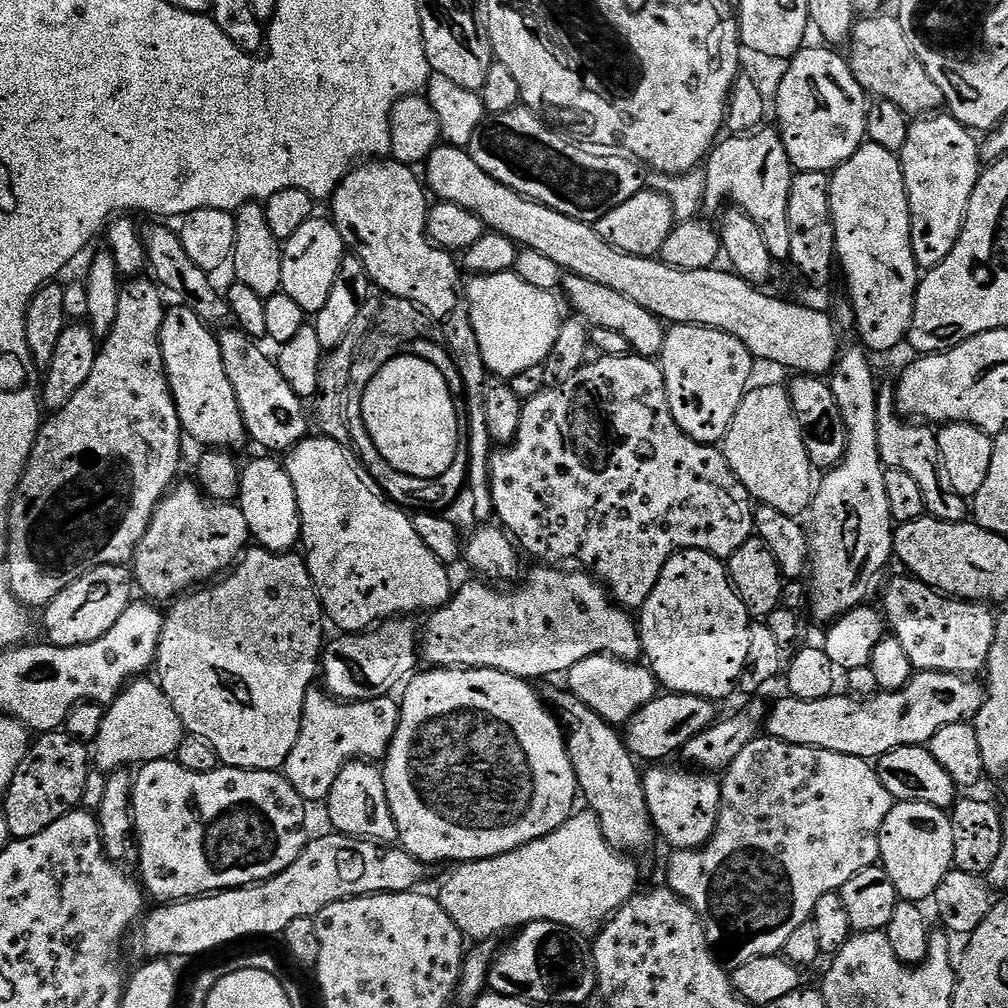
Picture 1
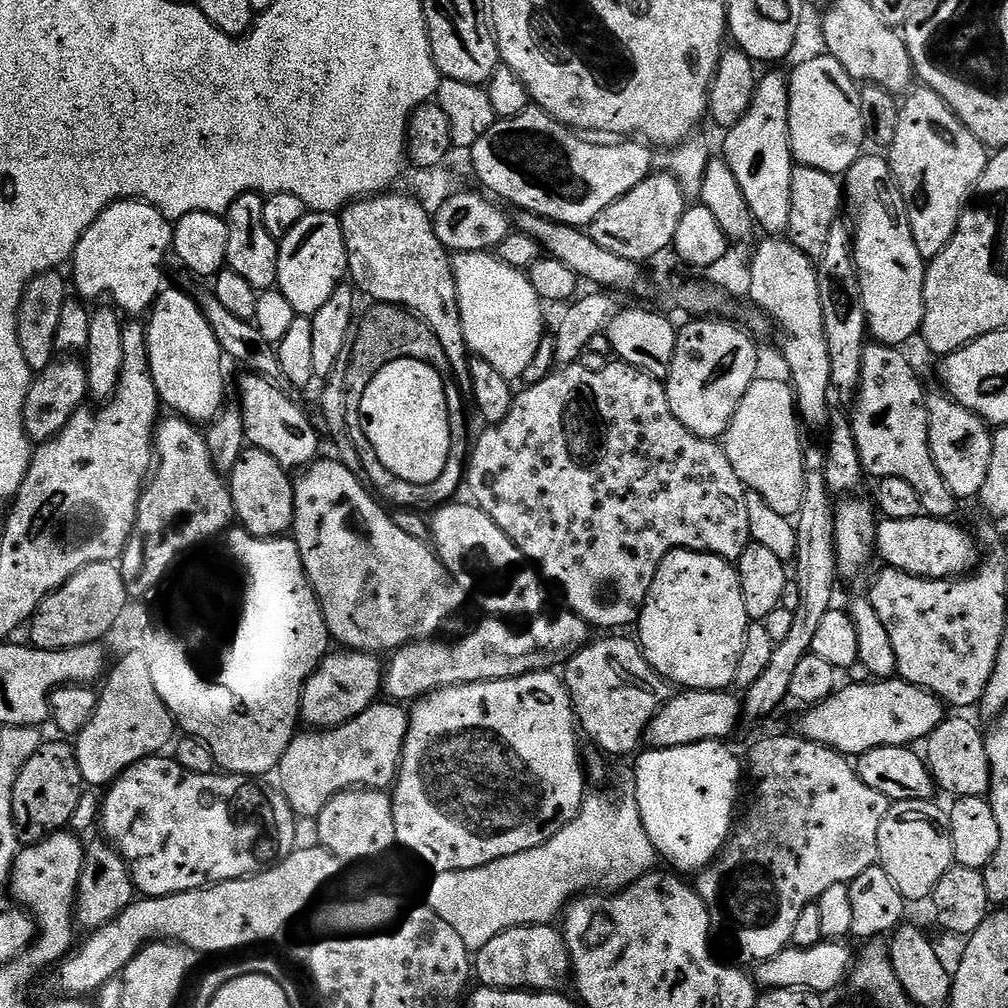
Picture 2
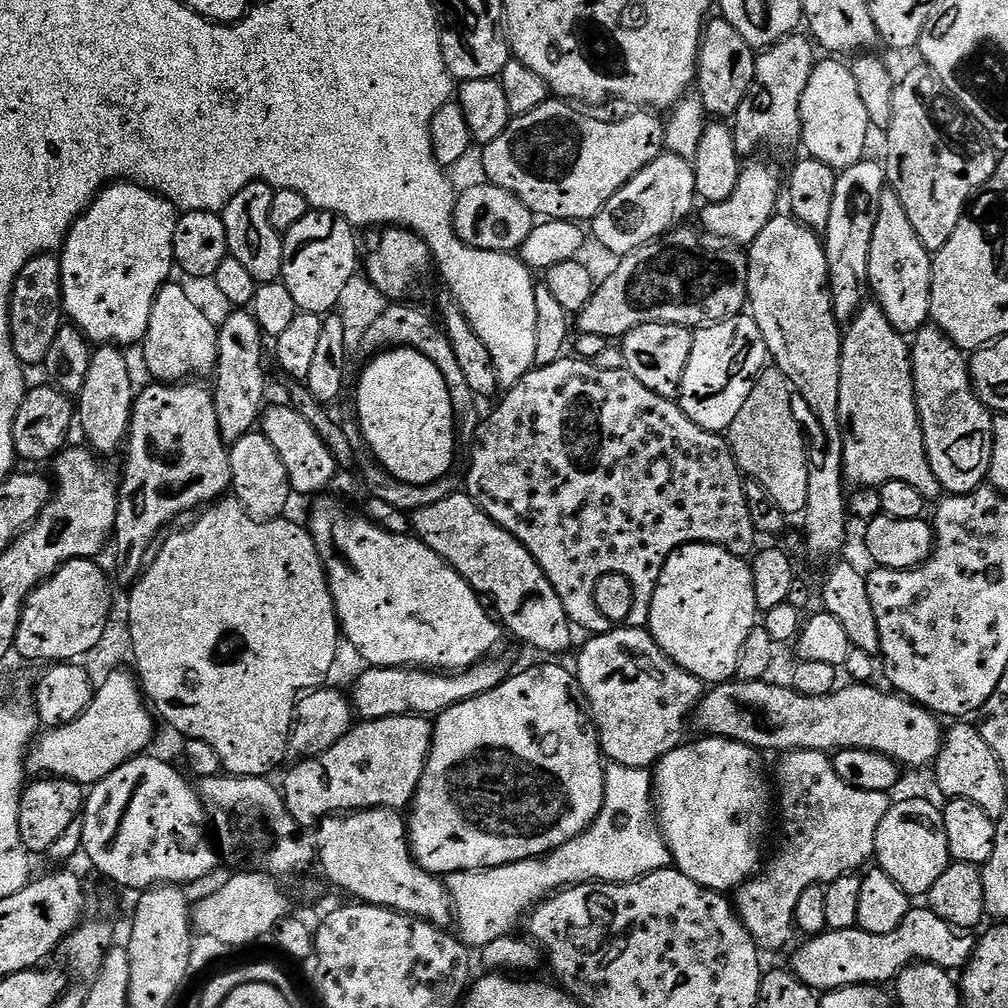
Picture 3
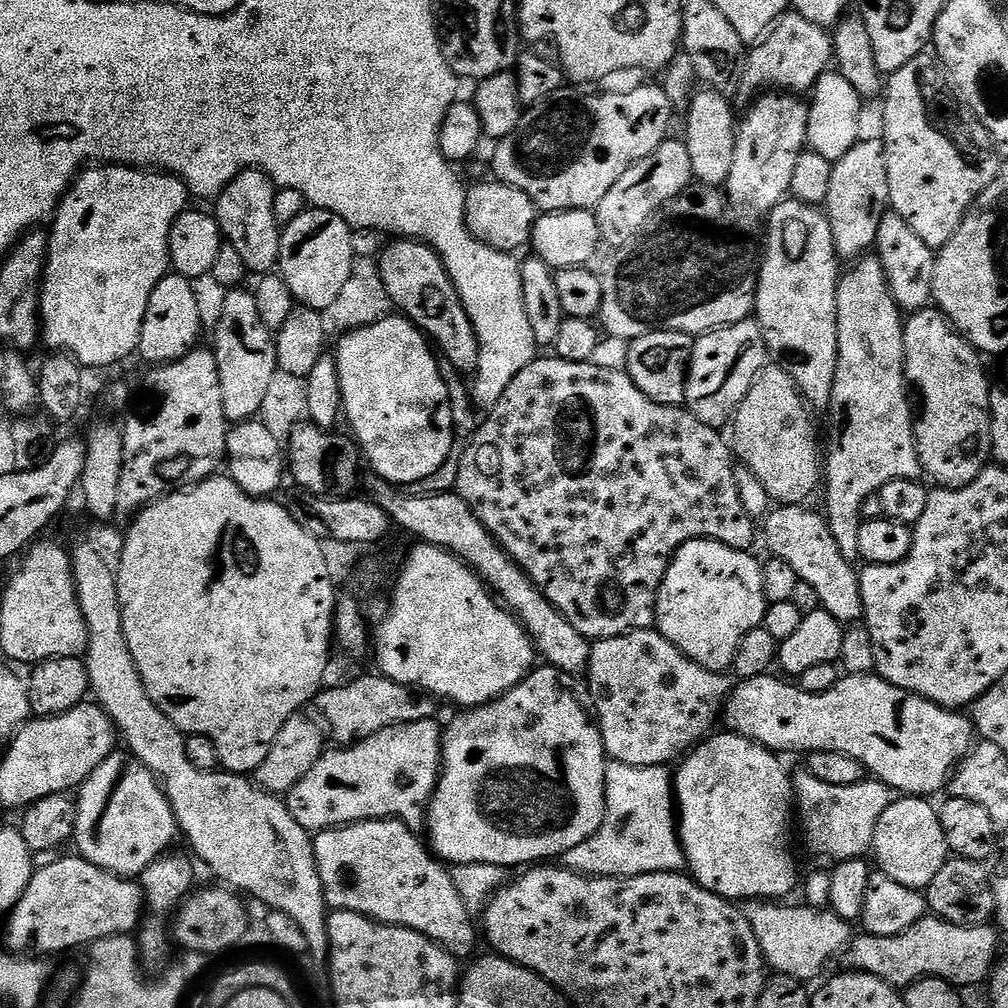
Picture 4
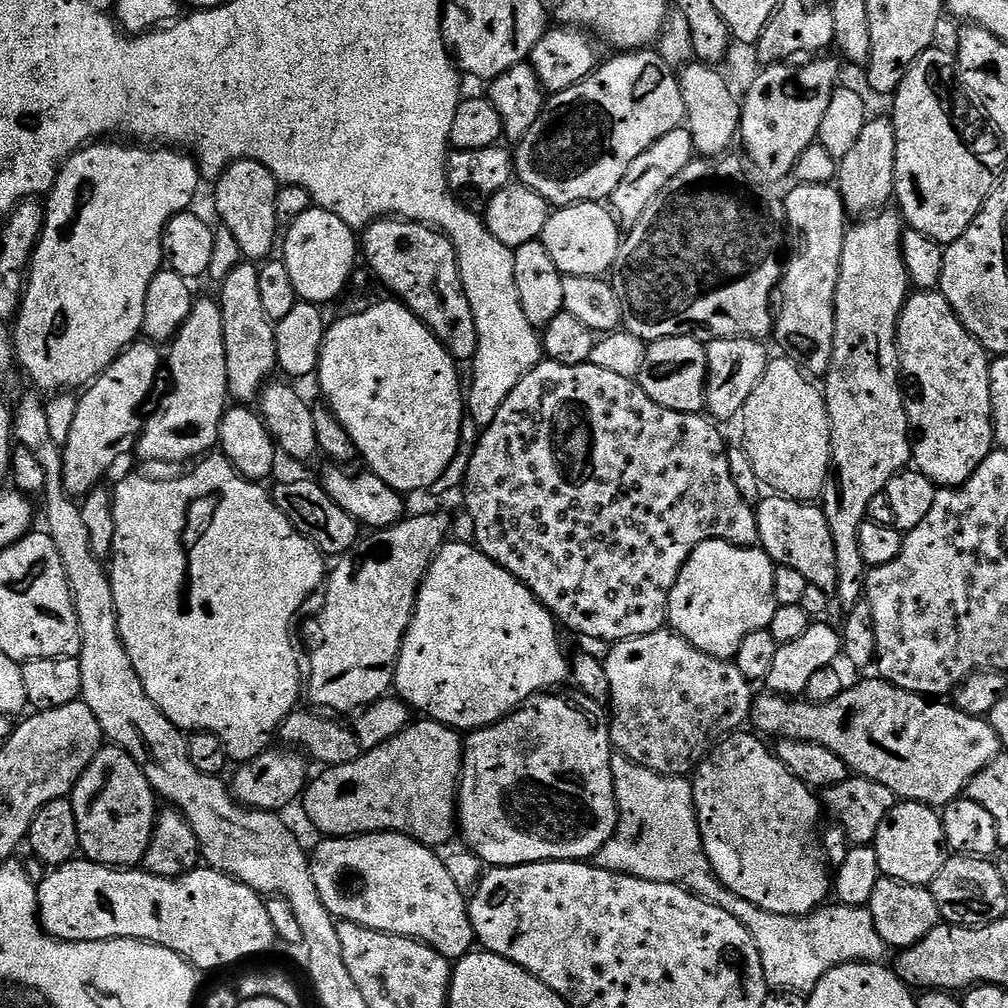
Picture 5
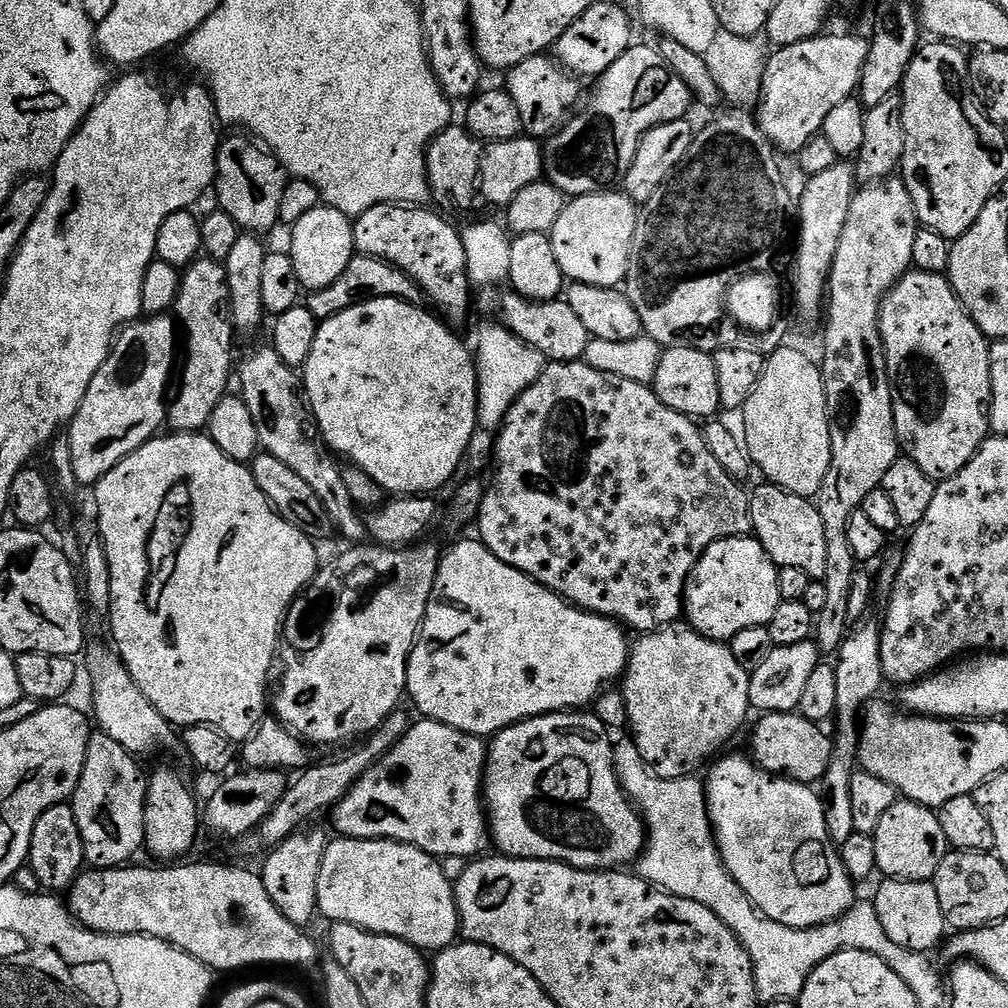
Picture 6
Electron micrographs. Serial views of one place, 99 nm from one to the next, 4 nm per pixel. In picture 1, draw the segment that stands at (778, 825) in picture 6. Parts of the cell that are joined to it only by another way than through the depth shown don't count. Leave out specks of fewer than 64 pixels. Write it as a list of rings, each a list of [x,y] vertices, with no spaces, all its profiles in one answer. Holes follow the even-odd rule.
[[[652,766],[643,773],[644,789],[646,790],[646,802],[650,810],[652,824],[656,827],[659,839],[664,840],[676,850],[691,850],[703,848],[716,829],[716,819],[720,813],[720,785],[711,775],[702,774],[697,776],[693,771],[671,772],[668,766]]]

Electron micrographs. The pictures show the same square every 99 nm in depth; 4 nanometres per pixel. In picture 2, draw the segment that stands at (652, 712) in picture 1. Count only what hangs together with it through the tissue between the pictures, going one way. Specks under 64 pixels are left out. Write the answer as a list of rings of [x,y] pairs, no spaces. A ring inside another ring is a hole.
[[[684,690],[676,694],[680,696],[673,695],[650,722],[646,733],[647,743],[654,748],[673,748],[703,740],[727,741],[728,735],[739,726],[740,716],[742,717],[741,697],[731,696],[732,694],[728,690],[722,692]]]

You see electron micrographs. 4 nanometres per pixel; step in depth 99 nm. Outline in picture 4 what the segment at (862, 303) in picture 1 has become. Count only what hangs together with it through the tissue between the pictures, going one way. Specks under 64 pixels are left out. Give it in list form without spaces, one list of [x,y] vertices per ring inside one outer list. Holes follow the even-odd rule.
[[[891,210],[885,212],[882,222],[878,226],[878,238],[874,248],[878,253],[879,260],[884,264],[892,297],[896,299],[896,303],[900,305],[901,309],[905,313],[911,314],[929,307],[933,303],[932,279],[934,278],[936,256],[933,249],[928,248],[926,242],[922,242],[922,238],[918,238],[918,234],[914,234],[914,230],[910,230],[910,226],[906,226],[906,222],[902,222],[902,218],[897,212]]]

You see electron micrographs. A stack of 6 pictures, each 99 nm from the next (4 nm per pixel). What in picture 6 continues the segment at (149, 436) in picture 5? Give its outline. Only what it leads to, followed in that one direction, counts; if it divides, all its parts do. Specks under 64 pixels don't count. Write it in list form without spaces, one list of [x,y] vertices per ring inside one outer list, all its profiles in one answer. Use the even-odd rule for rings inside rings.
[[[197,258],[183,269],[174,316],[183,335],[184,332],[188,335],[188,357],[184,360],[180,393],[171,397],[166,408],[166,424],[172,432],[200,432],[207,429],[208,419],[214,414],[214,406],[218,406],[218,402],[229,395],[228,379],[231,376],[233,379],[234,376],[234,329],[230,319],[229,302],[228,275],[221,261]]]

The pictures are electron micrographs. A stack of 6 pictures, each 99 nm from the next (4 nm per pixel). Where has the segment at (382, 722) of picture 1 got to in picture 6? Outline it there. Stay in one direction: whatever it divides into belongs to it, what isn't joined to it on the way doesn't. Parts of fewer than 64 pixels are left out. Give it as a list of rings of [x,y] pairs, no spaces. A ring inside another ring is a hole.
[[[420,718],[387,754],[331,809],[341,837],[353,840],[397,840],[428,852],[431,856],[476,858],[485,851],[486,808],[482,803],[482,781],[486,744],[481,737],[454,730],[437,720]]]

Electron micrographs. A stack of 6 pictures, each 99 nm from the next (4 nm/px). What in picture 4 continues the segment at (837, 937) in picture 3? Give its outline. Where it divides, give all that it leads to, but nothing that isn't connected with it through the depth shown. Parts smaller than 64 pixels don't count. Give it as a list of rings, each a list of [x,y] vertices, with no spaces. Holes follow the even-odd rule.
[[[926,914],[902,934],[857,935],[846,949],[846,957],[855,971],[882,978],[898,990],[909,988],[927,976],[945,980],[947,984],[965,990],[971,984],[980,984],[983,980],[985,983],[991,977],[1001,955],[1000,939],[1001,933],[991,923],[954,926],[939,916]]]

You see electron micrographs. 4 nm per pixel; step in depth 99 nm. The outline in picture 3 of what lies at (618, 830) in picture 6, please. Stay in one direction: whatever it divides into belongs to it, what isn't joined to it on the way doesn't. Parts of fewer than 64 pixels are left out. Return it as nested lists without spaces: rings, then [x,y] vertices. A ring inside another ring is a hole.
[[[560,662],[548,663],[552,664],[540,664],[537,668],[528,668],[525,672],[518,673],[517,676],[516,673],[509,675],[508,679],[503,680],[494,690],[458,702],[435,717],[428,761],[406,816],[408,844],[412,847],[412,857],[418,866],[422,866],[422,870],[432,873],[433,876],[446,878],[451,872],[478,872],[481,868],[497,868],[503,864],[534,860],[578,838],[578,834],[582,834],[596,821],[596,815],[602,810],[604,801],[606,764],[602,759],[600,739],[596,737],[596,726],[592,723],[588,710],[588,699],[584,696],[582,686],[577,682],[571,667],[563,668],[562,665],[556,664]]]

